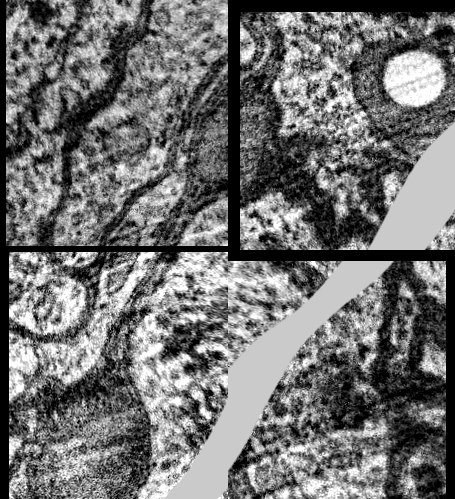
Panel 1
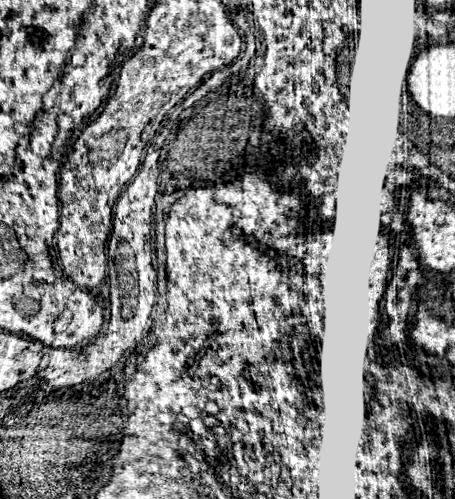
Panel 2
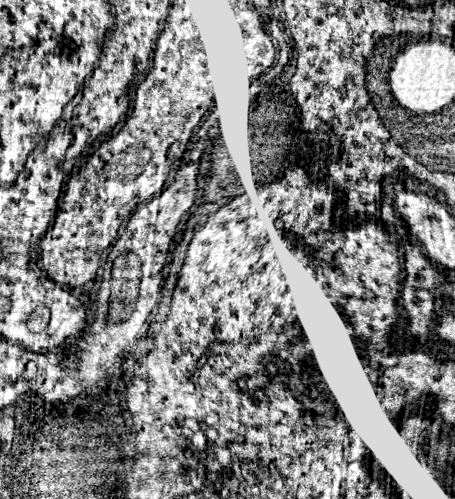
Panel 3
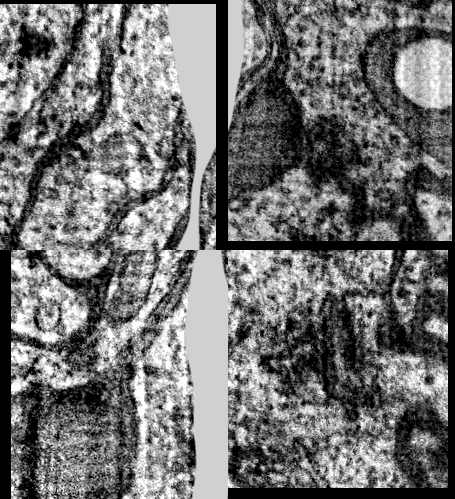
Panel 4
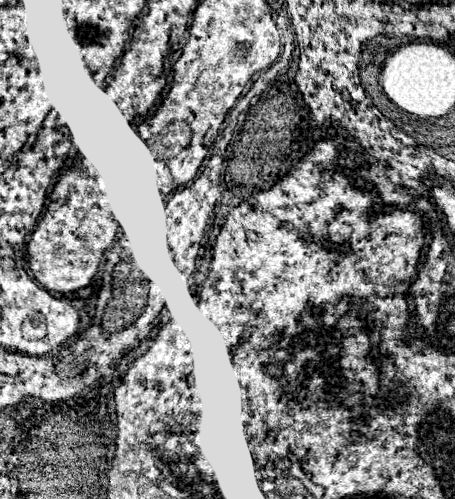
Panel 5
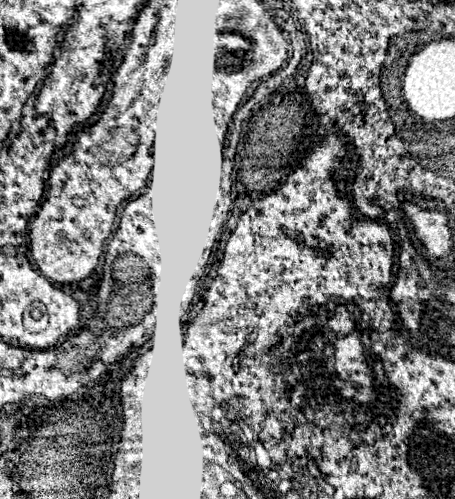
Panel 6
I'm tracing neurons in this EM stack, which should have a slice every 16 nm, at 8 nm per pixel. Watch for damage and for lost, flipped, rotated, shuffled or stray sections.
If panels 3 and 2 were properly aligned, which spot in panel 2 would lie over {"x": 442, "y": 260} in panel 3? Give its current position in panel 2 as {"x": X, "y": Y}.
{"x": 433, "y": 262}

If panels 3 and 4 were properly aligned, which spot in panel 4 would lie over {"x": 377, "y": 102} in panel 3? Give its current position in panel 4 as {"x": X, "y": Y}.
{"x": 384, "y": 99}

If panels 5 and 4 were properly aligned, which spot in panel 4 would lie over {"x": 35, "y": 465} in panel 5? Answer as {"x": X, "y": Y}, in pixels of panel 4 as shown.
{"x": 39, "y": 458}

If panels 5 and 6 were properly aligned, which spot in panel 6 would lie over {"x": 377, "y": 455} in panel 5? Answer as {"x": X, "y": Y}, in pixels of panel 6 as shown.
{"x": 372, "y": 462}

